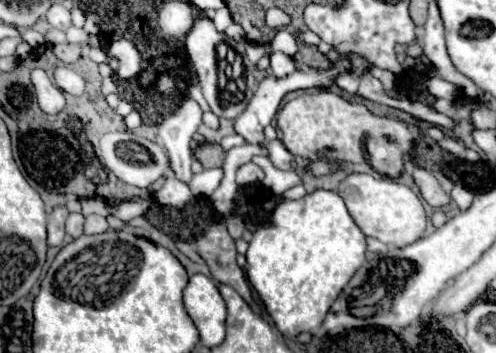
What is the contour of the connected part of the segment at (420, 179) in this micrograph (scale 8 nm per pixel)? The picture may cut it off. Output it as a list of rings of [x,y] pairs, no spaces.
[[[414,165],[412,175],[414,175],[416,183],[420,185],[420,191],[422,191],[424,199],[428,201],[428,205],[432,205],[434,209],[442,209],[442,207],[450,205],[448,193],[442,191],[442,187],[438,185],[438,181],[436,181],[428,171],[424,171],[424,169],[420,169],[420,167]]]

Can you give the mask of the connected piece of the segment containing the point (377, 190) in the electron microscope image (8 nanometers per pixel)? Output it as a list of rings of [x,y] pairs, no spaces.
[[[352,173],[340,183],[338,193],[344,197],[352,219],[366,237],[374,237],[392,247],[406,247],[418,241],[426,231],[428,219],[422,201],[416,197],[414,191],[400,183],[374,179],[372,175],[364,173]]]

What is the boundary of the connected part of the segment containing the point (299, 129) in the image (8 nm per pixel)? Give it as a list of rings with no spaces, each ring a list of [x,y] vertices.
[[[332,91],[300,93],[284,103],[276,115],[278,131],[282,131],[282,141],[292,155],[312,159],[324,147],[332,147],[336,151],[336,159],[348,163],[364,161],[364,137],[370,121],[372,113],[366,109],[366,105],[350,103]]]

